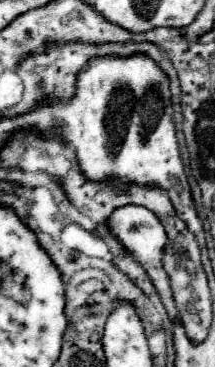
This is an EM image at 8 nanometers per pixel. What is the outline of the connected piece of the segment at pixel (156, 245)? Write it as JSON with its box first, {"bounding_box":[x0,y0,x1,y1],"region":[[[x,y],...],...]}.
{"bounding_box":[105,205,177,319],"region":[[[127,205],[127,207],[119,207],[115,209],[109,219],[105,221],[105,225],[113,231],[113,237],[121,243],[121,247],[125,251],[129,251],[129,255],[133,255],[133,259],[137,259],[137,263],[141,263],[141,267],[145,267],[149,279],[153,279],[153,287],[157,287],[157,293],[161,297],[167,315],[171,319],[177,319],[177,307],[175,301],[173,301],[173,295],[171,295],[171,287],[169,287],[169,279],[167,274],[163,271],[163,265],[161,265],[161,257],[163,257],[163,247],[167,243],[167,235],[165,235],[165,229],[161,225],[161,221],[145,207],[137,207],[137,205]]]}

